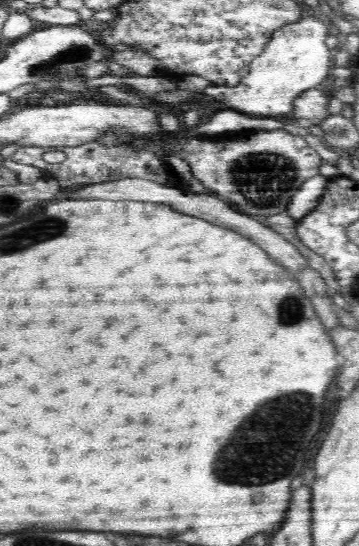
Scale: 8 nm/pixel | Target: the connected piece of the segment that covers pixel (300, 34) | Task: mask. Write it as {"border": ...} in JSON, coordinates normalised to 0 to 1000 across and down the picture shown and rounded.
{"border":[[[872,29],[841,33],[841,37],[819,40],[819,44],[799,44],[786,51],[774,51],[758,62],[758,70],[747,73],[735,92],[694,117],[688,137],[669,148],[669,154],[655,159],[579,158],[565,165],[568,172],[591,176],[602,185],[624,187],[635,200],[646,203],[696,211],[699,214],[738,214],[783,223],[816,218],[819,183],[838,176],[841,168],[886,158],[922,132],[928,93],[914,90],[903,75],[916,66],[914,55],[916,46]]]}

